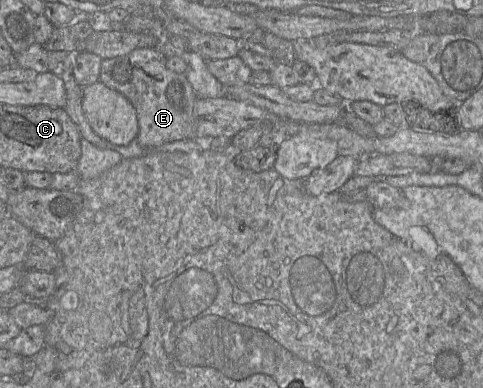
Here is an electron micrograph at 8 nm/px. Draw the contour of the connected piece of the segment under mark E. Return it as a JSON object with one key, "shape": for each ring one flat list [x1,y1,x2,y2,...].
{"shape":[[143,47,124,56,103,59,101,63,99,82,125,96,133,105,139,125,136,140,145,149,194,139,193,108,198,96,186,74,169,70,166,60,156,47]]}

